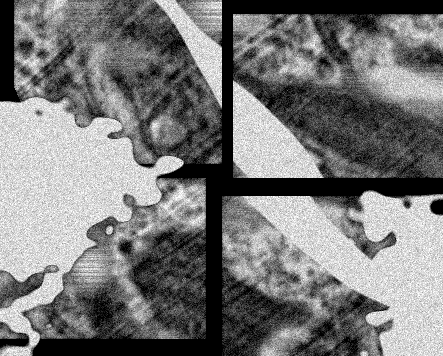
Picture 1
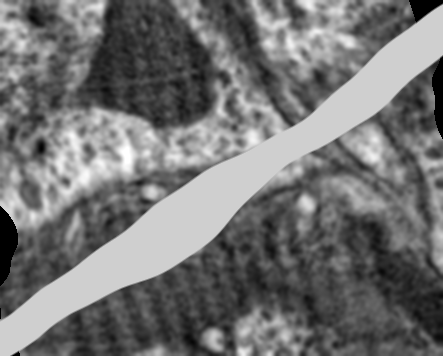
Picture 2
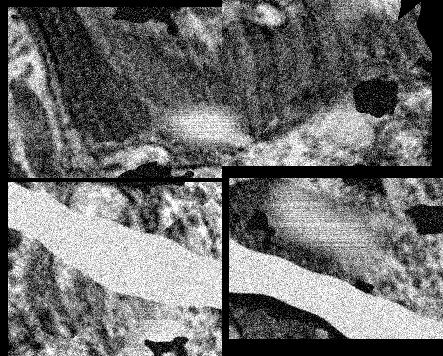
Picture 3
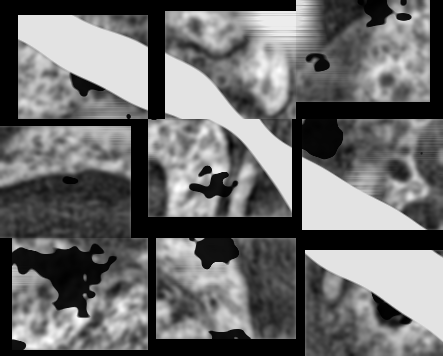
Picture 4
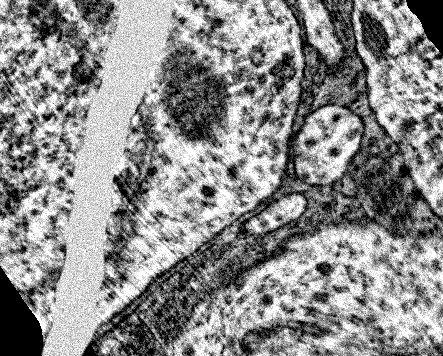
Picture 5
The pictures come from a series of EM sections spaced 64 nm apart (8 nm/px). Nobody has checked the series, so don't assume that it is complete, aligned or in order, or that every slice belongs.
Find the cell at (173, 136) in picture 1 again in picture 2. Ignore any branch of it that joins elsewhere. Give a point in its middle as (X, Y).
(307, 205)

